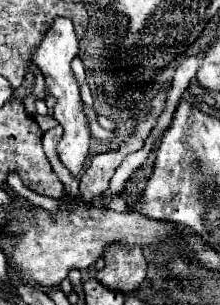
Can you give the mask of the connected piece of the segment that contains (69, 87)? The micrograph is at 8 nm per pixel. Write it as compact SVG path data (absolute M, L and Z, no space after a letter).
M55 18L49 26L49 32L45 32L45 38L33 50L31 62L45 74L45 84L49 88L49 94L57 100L53 108L53 118L63 126L63 138L57 146L61 162L71 170L73 176L79 176L89 152L89 140L91 140L91 130L89 130L89 118L83 112L83 102L79 96L79 86L75 82L75 76L71 72L71 60L77 54L77 36L73 30L71 18Z

